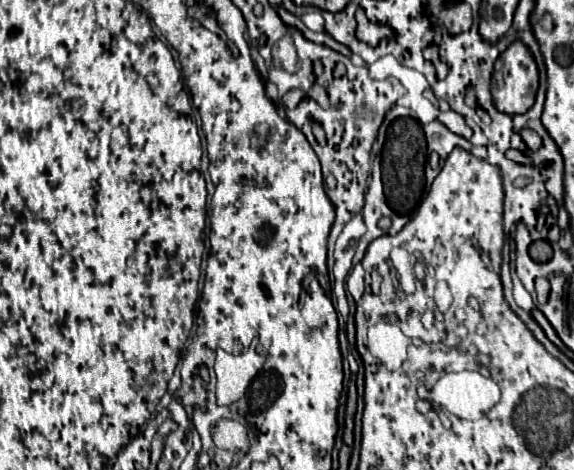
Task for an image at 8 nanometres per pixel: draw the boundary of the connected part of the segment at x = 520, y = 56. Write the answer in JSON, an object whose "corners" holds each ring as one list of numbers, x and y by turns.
{"corners":[[514,42,508,46,506,52,502,52,494,64,494,74,492,74,492,100,498,112,504,114,524,114,532,108,536,100,536,90,538,90,538,68,536,62,532,60,532,54,528,48,524,48,522,42]]}

